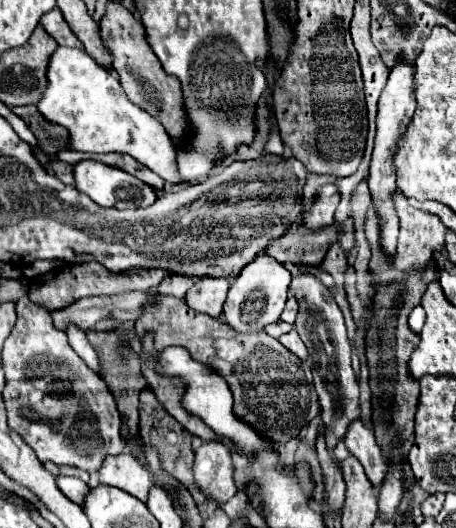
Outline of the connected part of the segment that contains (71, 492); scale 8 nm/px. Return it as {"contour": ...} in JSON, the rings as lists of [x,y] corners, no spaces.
{"contour":[[[58,476],[58,478],[56,478],[56,484],[58,484],[58,488],[62,490],[62,494],[64,494],[68,500],[76,502],[76,504],[82,504],[84,498],[86,498],[86,494],[90,492],[90,486],[88,486],[86,482],[82,482],[80,478]]]}

